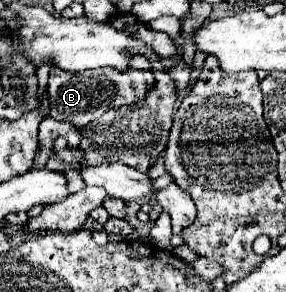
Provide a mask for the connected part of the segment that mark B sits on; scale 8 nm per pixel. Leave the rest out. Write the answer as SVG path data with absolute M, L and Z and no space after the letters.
M60 67L50 69L48 79L48 95L50 95L50 117L70 121L76 127L84 127L86 123L98 119L110 107L122 107L140 101L146 91L154 85L154 77L150 71L116 71L114 67L104 67L92 73L86 81L84 73L60 71Z

